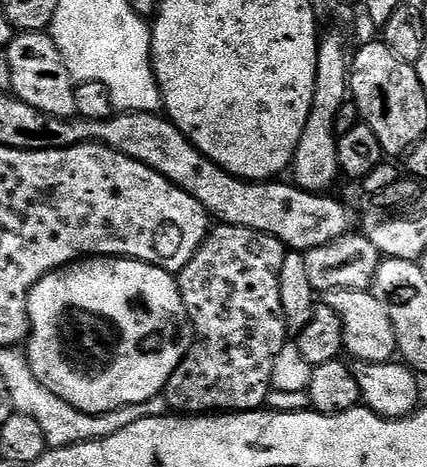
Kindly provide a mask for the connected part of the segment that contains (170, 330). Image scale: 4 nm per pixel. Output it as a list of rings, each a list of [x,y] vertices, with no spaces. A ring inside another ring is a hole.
[[[89,257],[70,263],[67,267],[59,267],[56,271],[44,275],[37,281],[32,292],[28,294],[28,330],[26,340],[28,364],[34,377],[38,377],[40,386],[57,395],[73,412],[99,417],[99,415],[106,414],[107,411],[116,411],[119,407],[132,407],[135,403],[148,403],[155,395],[157,398],[163,392],[174,369],[178,369],[178,365],[186,354],[186,336],[190,331],[190,320],[188,306],[184,304],[184,298],[180,292],[180,284],[169,272],[137,259]]]

